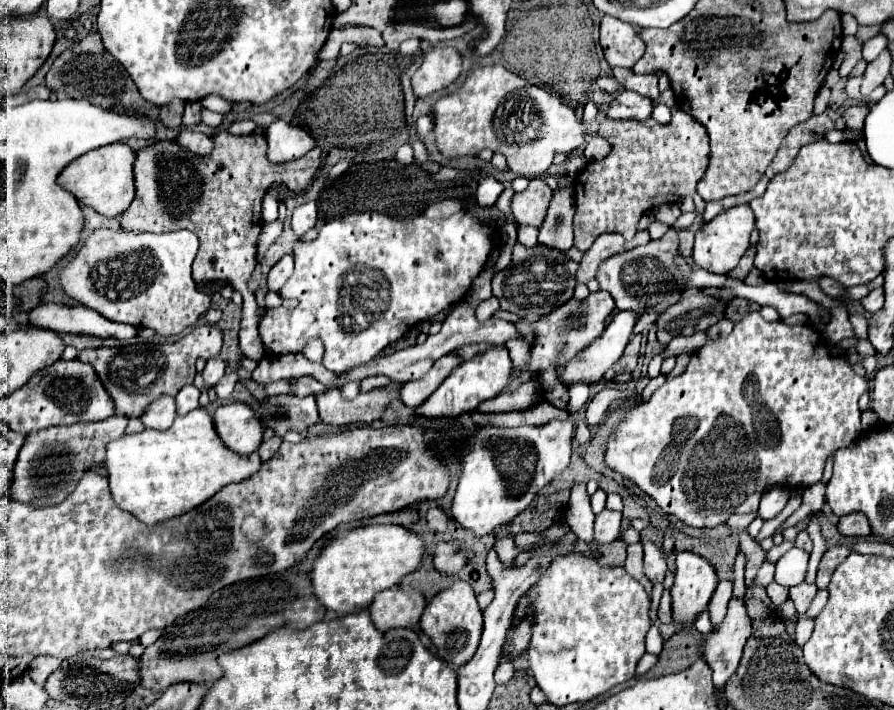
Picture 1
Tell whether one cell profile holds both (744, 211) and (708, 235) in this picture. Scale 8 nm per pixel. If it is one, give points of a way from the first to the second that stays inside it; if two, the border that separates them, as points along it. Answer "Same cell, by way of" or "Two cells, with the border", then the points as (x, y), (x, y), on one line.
Same cell, by way of (727, 239), (708, 236)

